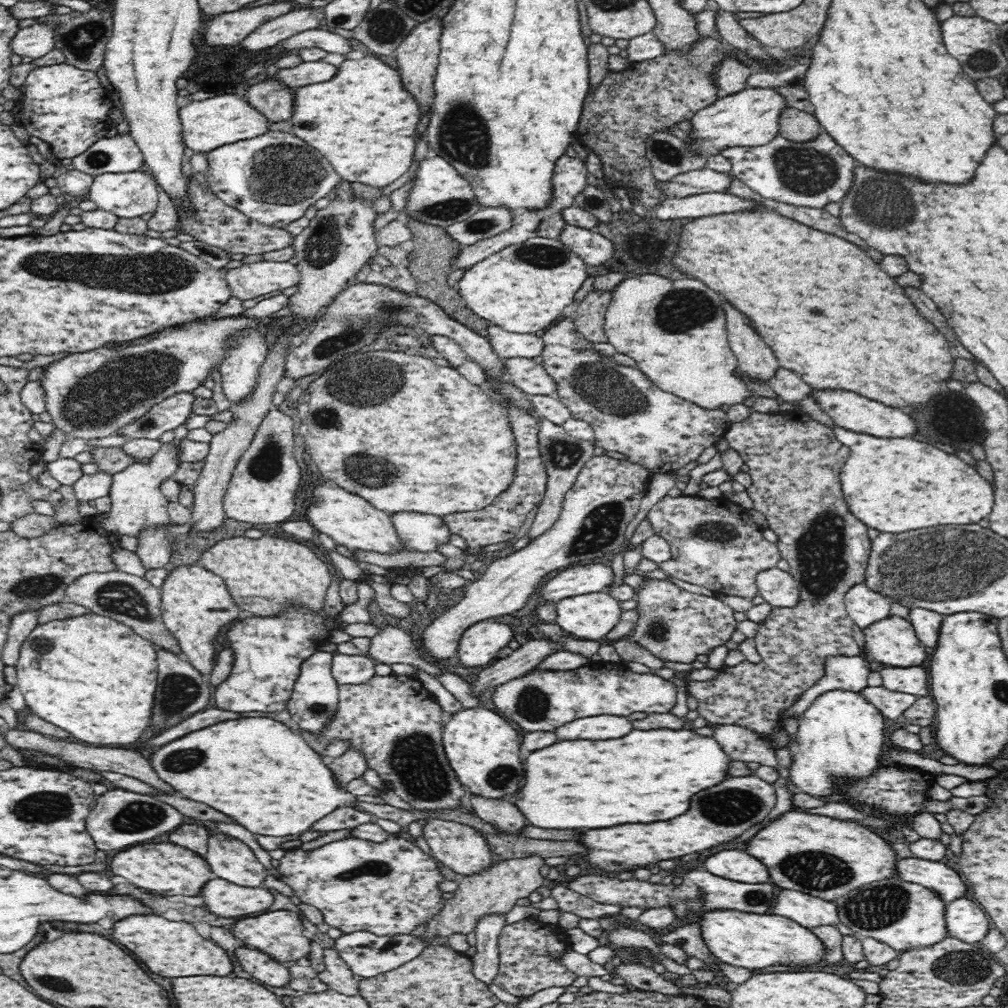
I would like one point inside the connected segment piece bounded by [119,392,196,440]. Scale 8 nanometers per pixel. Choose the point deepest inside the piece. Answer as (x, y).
(167, 415)

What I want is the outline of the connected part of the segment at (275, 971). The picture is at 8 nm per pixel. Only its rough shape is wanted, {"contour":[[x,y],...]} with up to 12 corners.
{"contour":[[241,946],[236,956],[258,983],[288,987],[288,968],[258,949]]}

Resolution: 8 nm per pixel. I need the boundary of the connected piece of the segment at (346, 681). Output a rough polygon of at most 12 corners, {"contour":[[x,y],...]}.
{"contour":[[333,654],[331,671],[342,685],[364,684],[374,661],[362,654]]}

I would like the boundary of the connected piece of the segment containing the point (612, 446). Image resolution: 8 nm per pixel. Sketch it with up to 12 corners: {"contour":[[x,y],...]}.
{"contour":[[568,319],[543,367],[595,446],[671,474],[724,438],[724,410],[659,390]]}

